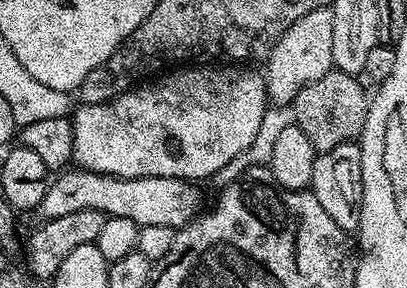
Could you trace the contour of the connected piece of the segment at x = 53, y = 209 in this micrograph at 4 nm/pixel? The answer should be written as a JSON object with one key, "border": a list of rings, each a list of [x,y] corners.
{"border":[[[69,168],[50,181],[40,204],[39,214],[42,214],[42,219],[48,220],[67,216],[67,212],[83,212],[83,208],[91,208],[110,218],[127,216],[127,220],[135,220],[137,226],[167,224],[180,228],[189,225],[202,213],[201,190],[197,186],[200,185],[196,181],[183,178],[117,178],[113,174],[96,174],[90,170]]]}

